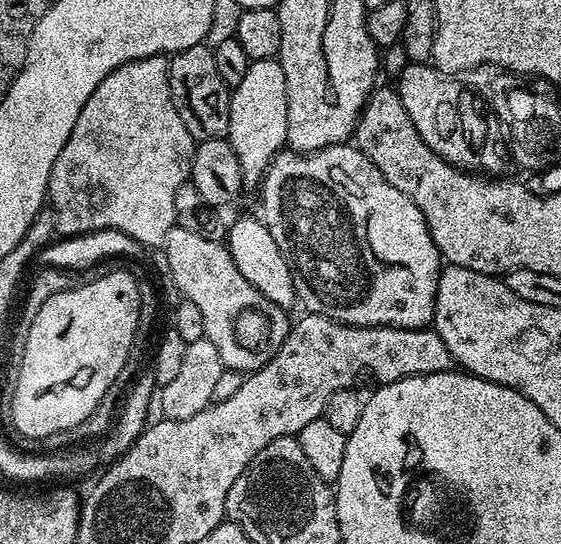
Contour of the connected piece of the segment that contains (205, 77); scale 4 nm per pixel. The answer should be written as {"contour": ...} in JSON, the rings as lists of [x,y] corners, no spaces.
{"contour":[[[205,43],[180,50],[169,61],[168,83],[171,86],[171,98],[177,109],[185,108],[185,122],[192,138],[204,141],[208,138],[220,138],[227,135],[229,126],[230,88],[222,80],[215,67],[212,49]]]}

